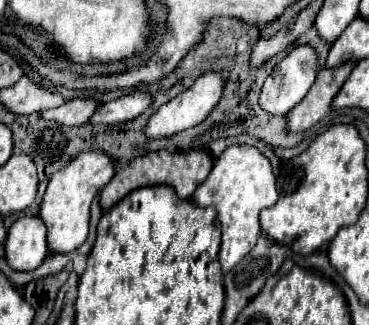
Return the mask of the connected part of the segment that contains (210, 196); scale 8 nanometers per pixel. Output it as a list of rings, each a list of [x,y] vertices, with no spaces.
[[[249,145],[227,147],[215,159],[211,173],[195,189],[191,201],[199,207],[213,205],[217,209],[217,217],[219,217],[221,231],[223,231],[219,261],[221,261],[223,273],[231,271],[231,267],[235,267],[257,243],[257,237],[261,233],[259,211],[263,207],[271,207],[277,203],[275,175],[271,171],[269,159],[257,147],[249,147]]]

